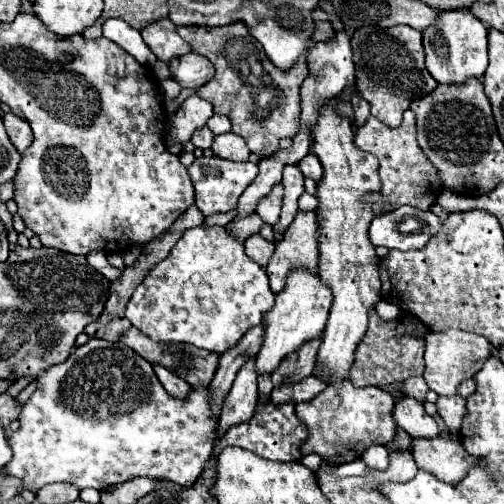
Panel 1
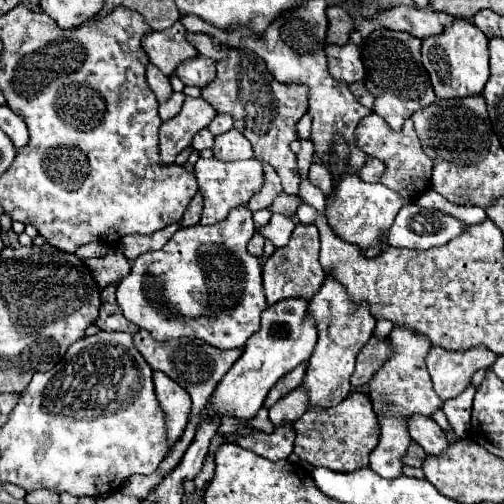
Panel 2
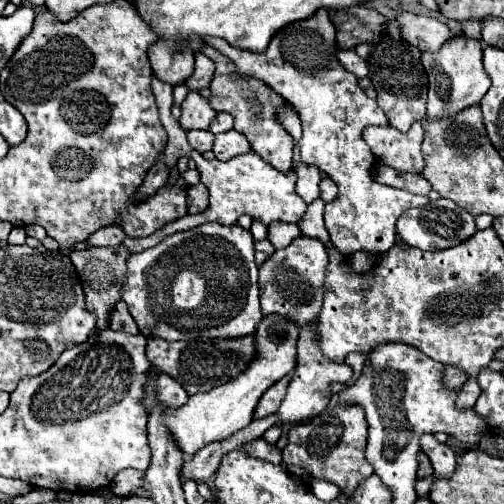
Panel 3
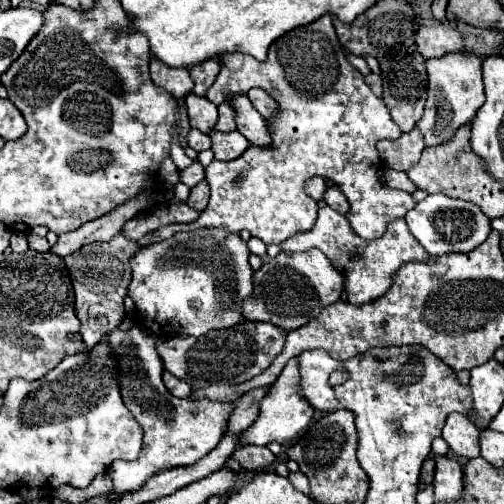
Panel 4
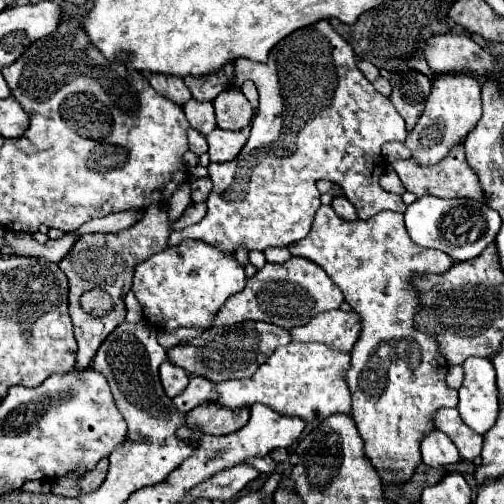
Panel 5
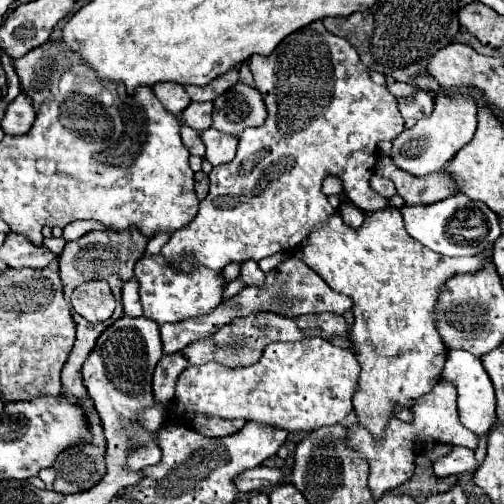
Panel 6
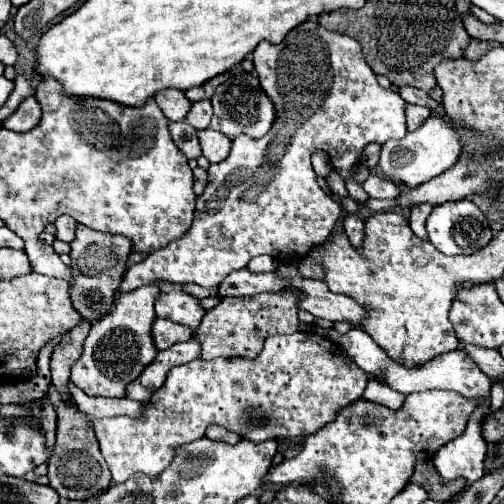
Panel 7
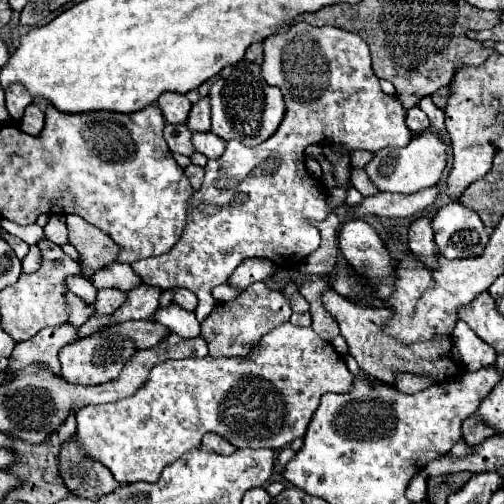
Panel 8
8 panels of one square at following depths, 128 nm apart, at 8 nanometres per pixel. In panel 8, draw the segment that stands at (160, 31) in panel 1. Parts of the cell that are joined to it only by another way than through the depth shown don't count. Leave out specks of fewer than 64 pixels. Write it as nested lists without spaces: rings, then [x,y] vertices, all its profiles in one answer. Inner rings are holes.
[[[172,92],[162,94],[158,98],[158,106],[168,124],[184,124],[188,120],[188,114],[192,108],[190,100],[184,94],[172,94]]]

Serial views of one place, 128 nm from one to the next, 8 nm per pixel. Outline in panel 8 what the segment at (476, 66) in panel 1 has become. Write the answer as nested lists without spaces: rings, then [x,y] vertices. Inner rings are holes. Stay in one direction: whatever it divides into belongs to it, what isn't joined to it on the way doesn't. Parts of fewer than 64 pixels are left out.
[[[432,132],[412,136],[410,144],[404,148],[384,148],[384,150],[376,152],[376,156],[364,166],[370,182],[380,192],[404,194],[404,196],[410,196],[424,188],[436,186],[440,182],[444,168],[446,168],[446,144],[440,136],[436,136]]]

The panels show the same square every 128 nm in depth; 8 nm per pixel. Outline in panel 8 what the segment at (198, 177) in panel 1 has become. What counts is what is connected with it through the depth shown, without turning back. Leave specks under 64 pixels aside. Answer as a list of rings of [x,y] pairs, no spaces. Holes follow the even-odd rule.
[[[302,20],[294,22],[288,32],[268,36],[264,40],[264,62],[262,76],[268,84],[278,86],[288,102],[288,116],[280,124],[278,132],[270,136],[264,144],[256,148],[246,148],[238,140],[230,140],[220,158],[208,160],[204,166],[204,184],[192,196],[188,210],[186,228],[174,248],[162,256],[146,258],[134,262],[134,272],[144,284],[168,290],[170,286],[188,288],[198,296],[196,318],[202,322],[204,316],[212,312],[216,300],[210,290],[224,284],[234,268],[246,258],[266,258],[282,270],[292,270],[302,264],[302,260],[320,246],[320,232],[314,224],[328,216],[326,188],[320,180],[310,178],[306,166],[300,168],[304,160],[304,148],[312,142],[338,142],[348,150],[356,148],[386,148],[386,146],[406,146],[412,140],[412,132],[404,124],[404,110],[396,96],[386,96],[380,90],[378,78],[370,64],[368,44],[354,32],[336,26],[310,26]]]

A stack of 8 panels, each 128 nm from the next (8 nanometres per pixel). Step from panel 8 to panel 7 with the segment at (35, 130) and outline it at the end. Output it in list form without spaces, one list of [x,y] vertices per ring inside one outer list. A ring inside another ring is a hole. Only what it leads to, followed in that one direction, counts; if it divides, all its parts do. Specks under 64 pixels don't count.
[[[30,96],[20,104],[20,108],[14,112],[14,116],[4,120],[4,128],[10,128],[14,132],[28,132],[34,126],[38,126],[40,118],[42,118],[42,108],[36,102],[36,98]]]

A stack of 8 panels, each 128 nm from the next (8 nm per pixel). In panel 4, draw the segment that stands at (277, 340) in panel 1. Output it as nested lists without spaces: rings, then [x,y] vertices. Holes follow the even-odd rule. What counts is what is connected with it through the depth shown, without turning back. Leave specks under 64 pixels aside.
[[[132,326],[130,330],[118,328],[104,338],[104,344],[118,360],[118,386],[122,400],[144,432],[140,456],[132,462],[116,460],[108,468],[108,474],[114,482],[114,488],[108,492],[110,496],[130,494],[134,490],[140,490],[152,476],[164,470],[198,462],[202,456],[214,450],[220,438],[224,436],[228,410],[232,410],[232,402],[174,398],[162,382],[164,364],[156,352],[156,340],[158,336],[142,326]]]

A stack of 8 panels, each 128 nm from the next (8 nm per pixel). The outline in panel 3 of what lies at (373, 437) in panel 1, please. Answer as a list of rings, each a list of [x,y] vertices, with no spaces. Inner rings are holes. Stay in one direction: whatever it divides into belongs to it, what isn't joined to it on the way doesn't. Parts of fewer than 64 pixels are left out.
[[[326,408],[320,416],[290,428],[288,444],[282,450],[284,464],[298,464],[308,476],[316,480],[332,482],[340,488],[340,498],[350,500],[358,490],[360,482],[372,476],[372,466],[364,460],[364,448],[368,438],[368,424],[364,420],[362,408]]]

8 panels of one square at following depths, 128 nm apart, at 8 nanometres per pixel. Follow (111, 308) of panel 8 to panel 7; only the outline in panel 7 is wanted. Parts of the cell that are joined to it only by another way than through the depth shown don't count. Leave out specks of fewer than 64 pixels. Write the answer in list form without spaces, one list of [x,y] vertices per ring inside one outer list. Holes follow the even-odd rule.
[[[82,320],[74,330],[70,330],[70,334],[66,338],[62,338],[54,352],[52,352],[52,360],[50,360],[50,368],[52,368],[52,384],[58,388],[58,394],[64,402],[72,404],[72,398],[66,384],[68,384],[68,378],[70,378],[70,364],[76,356],[80,356],[80,344],[84,340],[84,336],[88,334],[88,328],[90,328],[90,322],[88,320]]]

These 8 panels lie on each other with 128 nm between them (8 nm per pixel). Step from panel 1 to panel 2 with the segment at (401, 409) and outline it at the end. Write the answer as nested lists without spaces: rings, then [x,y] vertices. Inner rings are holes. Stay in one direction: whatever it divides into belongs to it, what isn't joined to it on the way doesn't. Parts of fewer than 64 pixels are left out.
[[[416,416],[416,420],[412,420],[410,432],[412,440],[418,442],[428,456],[440,456],[448,448],[446,436],[434,420],[424,420],[424,416]]]

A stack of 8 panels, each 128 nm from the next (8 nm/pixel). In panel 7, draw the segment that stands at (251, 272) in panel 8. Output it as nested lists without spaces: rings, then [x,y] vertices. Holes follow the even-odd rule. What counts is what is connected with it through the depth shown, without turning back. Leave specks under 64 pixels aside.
[[[256,256],[248,262],[246,266],[250,272],[254,274],[262,274],[262,272],[276,272],[276,262],[272,260],[272,256]]]

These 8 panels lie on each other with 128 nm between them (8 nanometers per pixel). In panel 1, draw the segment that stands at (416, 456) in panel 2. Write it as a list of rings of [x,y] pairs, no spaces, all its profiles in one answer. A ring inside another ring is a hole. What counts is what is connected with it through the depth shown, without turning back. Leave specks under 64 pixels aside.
[[[398,428],[398,432],[396,432],[396,438],[394,438],[394,442],[392,444],[388,444],[386,446],[390,452],[402,452],[402,450],[412,450],[412,438],[408,436],[408,432],[404,432],[402,428]]]

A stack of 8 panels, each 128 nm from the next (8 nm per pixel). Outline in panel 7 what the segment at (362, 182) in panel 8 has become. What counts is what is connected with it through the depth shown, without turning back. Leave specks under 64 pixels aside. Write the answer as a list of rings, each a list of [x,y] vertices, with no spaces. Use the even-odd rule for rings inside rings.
[[[374,172],[368,176],[368,180],[366,180],[362,186],[364,186],[364,190],[366,190],[366,194],[368,194],[370,198],[380,198],[380,200],[384,200],[384,198],[396,198],[396,196],[400,194],[400,190],[396,188],[394,182],[384,180],[384,178],[376,176]]]

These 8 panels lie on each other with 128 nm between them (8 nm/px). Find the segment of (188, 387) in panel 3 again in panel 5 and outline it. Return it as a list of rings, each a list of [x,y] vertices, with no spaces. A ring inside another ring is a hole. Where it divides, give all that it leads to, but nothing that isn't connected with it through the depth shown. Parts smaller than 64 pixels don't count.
[[[240,322],[228,328],[210,328],[204,336],[190,340],[188,344],[178,344],[168,352],[168,360],[176,362],[186,372],[204,372],[208,380],[228,380],[228,378],[248,378],[252,376],[268,356],[278,348],[292,342],[292,336],[286,328],[268,324],[268,322]]]

